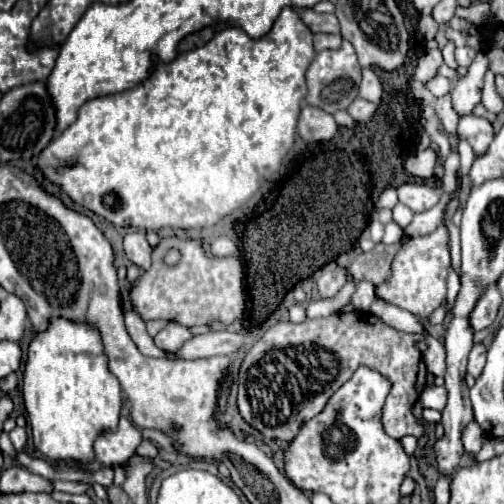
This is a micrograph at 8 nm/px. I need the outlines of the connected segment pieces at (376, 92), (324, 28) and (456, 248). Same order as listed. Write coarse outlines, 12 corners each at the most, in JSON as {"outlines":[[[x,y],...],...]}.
{"outlines":[[[372,69],[362,71],[362,95],[382,101],[382,85]],[[302,11],[312,33],[338,33],[336,15]],[[450,229],[452,267],[460,275],[460,229]]]}

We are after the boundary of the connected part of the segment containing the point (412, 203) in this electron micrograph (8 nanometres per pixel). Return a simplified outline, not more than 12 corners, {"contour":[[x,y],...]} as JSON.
{"contour":[[420,183],[398,187],[398,199],[414,213],[434,207],[440,195]]}

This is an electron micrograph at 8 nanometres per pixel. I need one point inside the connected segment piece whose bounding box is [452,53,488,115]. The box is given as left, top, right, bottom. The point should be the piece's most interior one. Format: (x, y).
(466, 94)

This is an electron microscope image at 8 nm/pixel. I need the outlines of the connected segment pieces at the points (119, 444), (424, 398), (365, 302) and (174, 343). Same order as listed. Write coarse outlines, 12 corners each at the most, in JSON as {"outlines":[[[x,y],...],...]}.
{"outlines":[[[120,417],[116,431],[94,441],[100,465],[124,465],[142,441],[142,433]],[[446,387],[424,389],[420,401],[424,407],[446,407]],[[358,281],[352,303],[358,311],[370,311],[374,285]],[[166,325],[154,337],[156,347],[174,351],[192,333],[184,325]]]}

